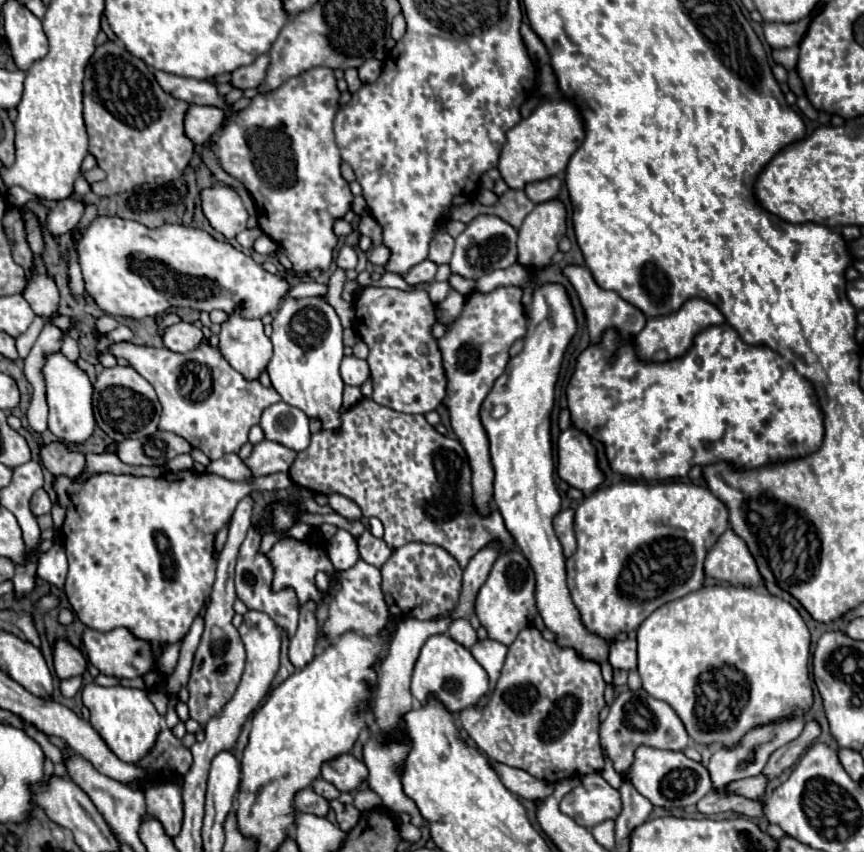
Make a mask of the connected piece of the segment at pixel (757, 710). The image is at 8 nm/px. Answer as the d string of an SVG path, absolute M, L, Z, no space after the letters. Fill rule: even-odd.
M713 585L673 599L655 609L641 623L637 643L643 689L655 699L667 701L681 717L689 737L699 745L735 745L751 727L779 721L793 713L805 713L813 703L807 673L811 635L805 621L781 597L759 593L753 587ZM723 669L731 669L735 677L725 677ZM707 681L715 689L715 695L705 693L709 687Z

